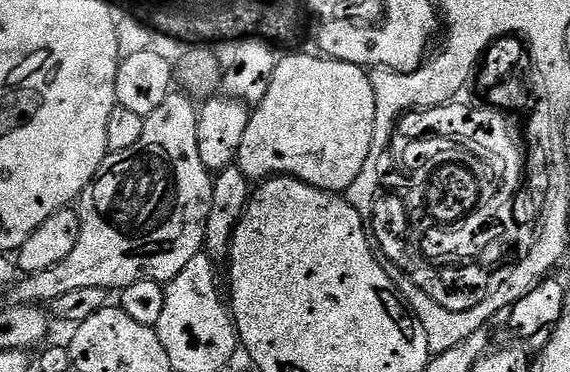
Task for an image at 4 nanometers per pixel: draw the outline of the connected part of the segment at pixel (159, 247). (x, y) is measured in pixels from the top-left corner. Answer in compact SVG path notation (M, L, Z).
M172 91L156 111L145 118L144 135L140 143L132 147L107 152L102 165L96 171L94 180L80 198L77 206L80 223L80 239L72 255L44 271L19 280L16 285L17 297L26 303L42 303L42 293L50 293L50 303L57 302L54 293L62 289L77 290L74 285L100 287L107 291L121 291L137 281L170 282L188 263L203 252L206 244L208 211L212 211L212 187L214 177L206 169L197 142L197 121L199 106L193 97L182 91Z

